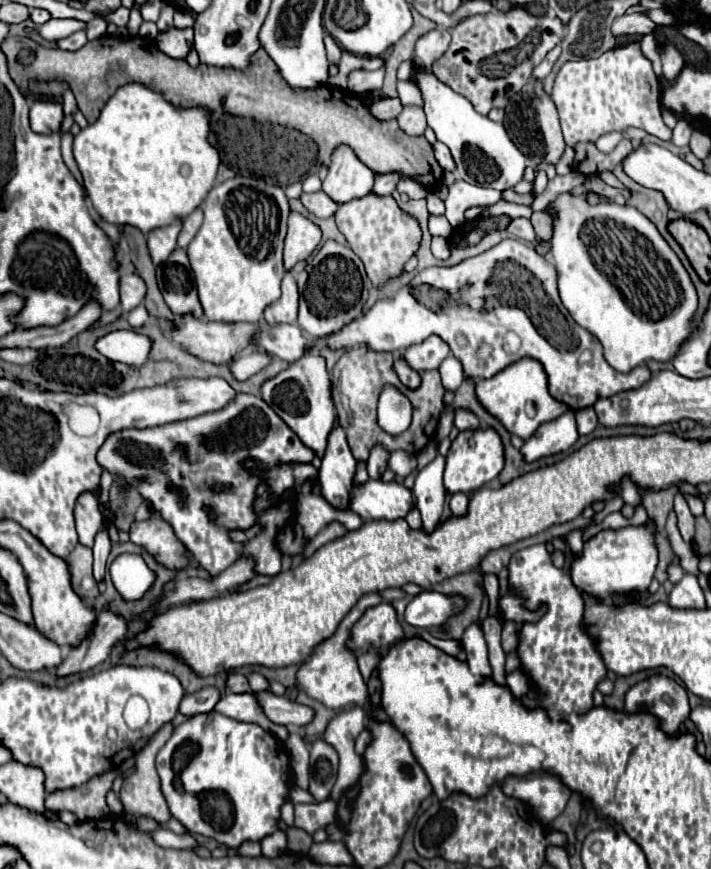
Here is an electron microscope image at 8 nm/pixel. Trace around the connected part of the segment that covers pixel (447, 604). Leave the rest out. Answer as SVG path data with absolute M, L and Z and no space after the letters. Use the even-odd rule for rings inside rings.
M420 593L406 607L406 623L414 627L440 627L450 615L464 607L462 597L446 597L442 593Z

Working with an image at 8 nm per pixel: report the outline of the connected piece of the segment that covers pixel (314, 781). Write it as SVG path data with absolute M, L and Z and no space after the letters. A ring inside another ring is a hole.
M316 739L310 749L310 793L316 801L330 797L338 771L338 753L332 745Z

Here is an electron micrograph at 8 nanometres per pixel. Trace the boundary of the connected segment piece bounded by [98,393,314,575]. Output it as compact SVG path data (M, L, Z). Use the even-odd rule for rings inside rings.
M238 393L238 397L232 403L228 403L224 409L214 411L214 413L198 415L198 417L192 417L186 421L176 421L176 423L168 423L162 427L152 427L152 429L124 429L120 433L110 435L106 439L106 443L102 445L102 449L98 451L98 463L106 471L124 477L134 489L138 489L140 495L152 503L154 511L174 527L176 537L186 545L186 549L194 555L194 559L210 575L222 573L242 555L252 555L256 559L256 573L260 573L260 575L280 573L282 555L278 553L278 549L274 545L274 537L284 525L294 521L294 501L286 499L280 507L270 507L260 517L254 515L252 513L252 501L254 501L258 477L252 477L248 471L244 471L240 463L244 459L260 461L262 479L268 479L280 471L278 461L308 463L308 461L312 461L312 457L314 457L312 449L308 449L296 437L296 433L270 409L270 405L262 397L246 395L246 393ZM178 443L186 445L186 451L180 451ZM202 505L214 507L218 513L218 519L210 521L206 517ZM256 521L260 521L266 527L264 533L260 533L258 537L254 537L252 541L248 541L244 545L230 541L230 537L228 537L230 529L246 529L246 527L254 525Z

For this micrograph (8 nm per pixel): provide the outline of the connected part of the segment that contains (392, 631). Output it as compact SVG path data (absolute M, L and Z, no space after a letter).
M390 603L374 605L366 609L360 621L352 627L352 639L348 647L362 651L386 649L404 637L404 627L398 621L396 609Z

